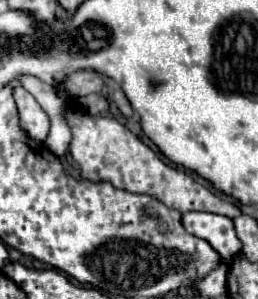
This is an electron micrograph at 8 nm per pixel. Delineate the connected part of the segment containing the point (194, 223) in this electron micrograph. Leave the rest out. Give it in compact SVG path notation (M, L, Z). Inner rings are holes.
M184 212L182 224L190 234L210 242L212 248L222 256L224 264L230 264L242 250L242 242L236 236L234 222L228 216L212 212Z

